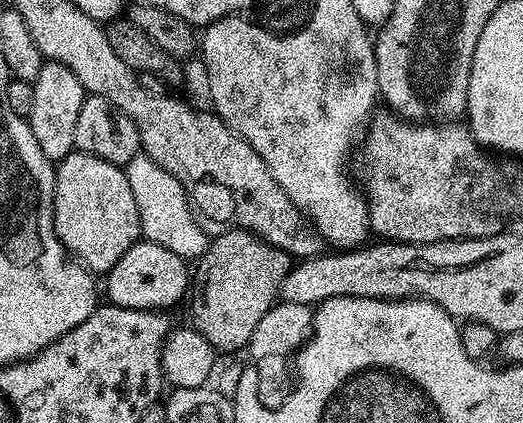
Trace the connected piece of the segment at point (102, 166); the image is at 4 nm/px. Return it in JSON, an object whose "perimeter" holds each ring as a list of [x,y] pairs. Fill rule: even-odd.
{"perimeter":[[[74,151],[59,162],[55,172],[53,226],[57,237],[90,273],[108,274],[125,252],[142,240],[139,207],[135,207],[135,195],[131,195],[124,168],[90,153]]]}

